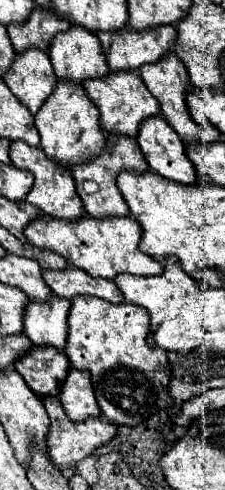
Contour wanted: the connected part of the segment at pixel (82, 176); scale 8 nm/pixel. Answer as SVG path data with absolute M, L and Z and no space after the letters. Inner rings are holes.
M107 138L107 146L95 162L89 162L89 166L75 166L71 170L77 186L77 194L83 200L83 206L91 218L109 218L109 216L131 216L131 210L117 188L117 176L121 172L133 172L133 174L147 174L149 166L143 158L137 142L127 142L127 138Z

